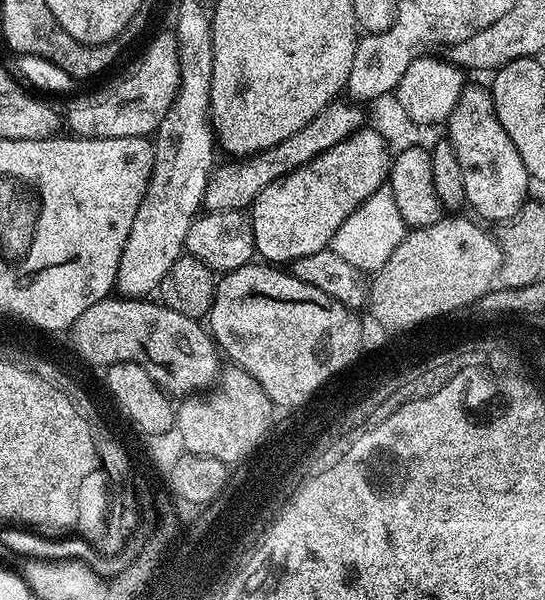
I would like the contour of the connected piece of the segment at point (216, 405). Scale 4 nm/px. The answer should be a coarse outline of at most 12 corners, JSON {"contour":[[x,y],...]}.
{"contour":[[245,368],[178,401],[186,451],[235,466],[271,427]]}

